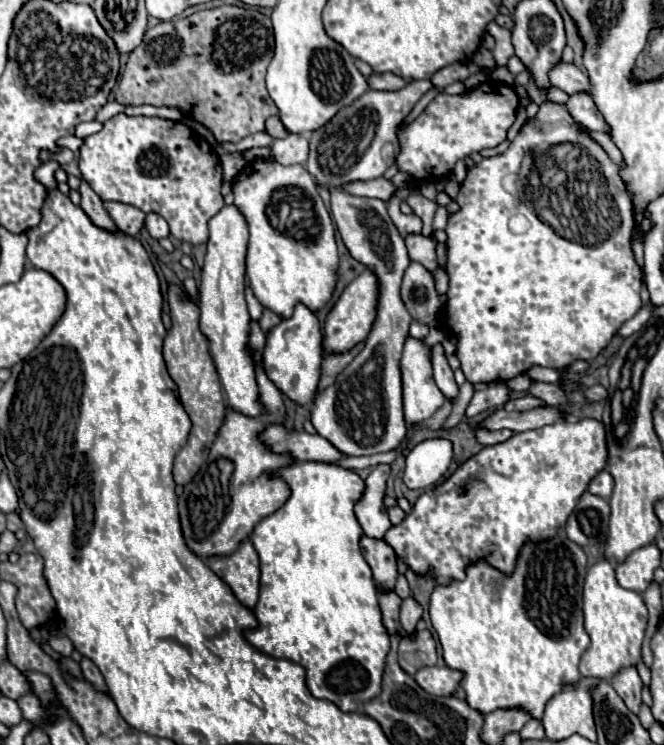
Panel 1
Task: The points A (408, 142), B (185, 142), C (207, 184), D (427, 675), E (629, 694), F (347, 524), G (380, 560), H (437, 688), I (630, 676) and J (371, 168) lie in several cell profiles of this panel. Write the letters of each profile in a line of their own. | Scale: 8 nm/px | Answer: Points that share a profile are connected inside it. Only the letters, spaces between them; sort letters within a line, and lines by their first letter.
A
B C
D H
E I
F
G
J

